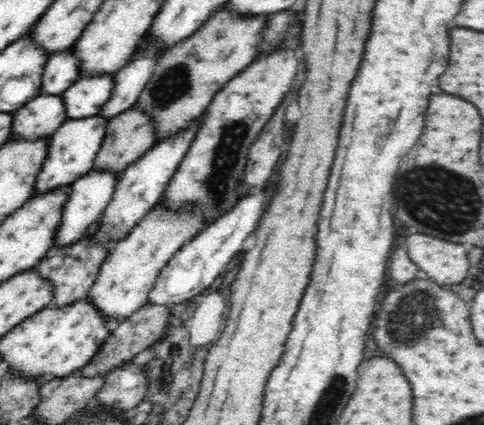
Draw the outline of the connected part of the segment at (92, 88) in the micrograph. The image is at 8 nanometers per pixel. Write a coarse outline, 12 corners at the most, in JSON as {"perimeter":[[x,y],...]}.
{"perimeter":[[112,75],[82,76],[61,93],[69,119],[99,115]]}

